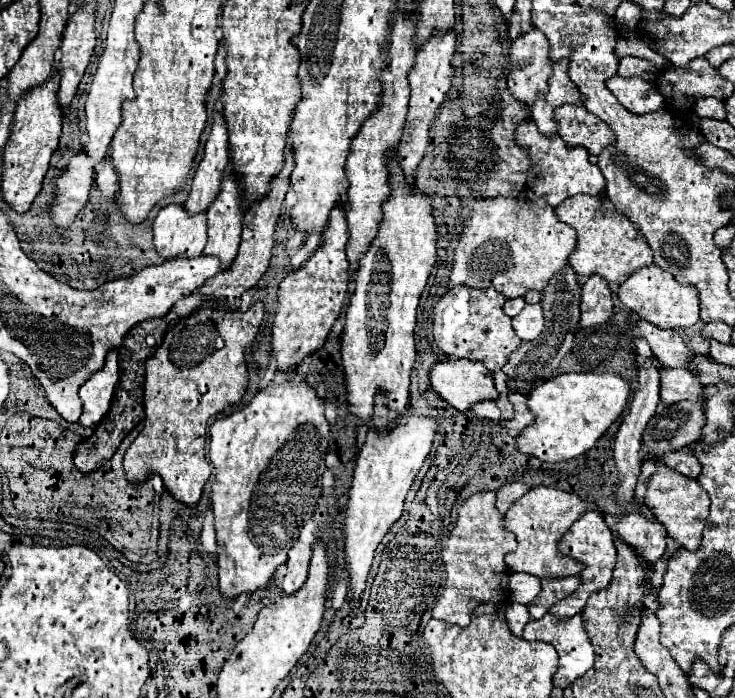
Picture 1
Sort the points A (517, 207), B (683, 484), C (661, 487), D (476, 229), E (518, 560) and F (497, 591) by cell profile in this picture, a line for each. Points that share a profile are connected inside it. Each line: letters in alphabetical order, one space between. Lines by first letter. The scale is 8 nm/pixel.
A D
B C
E
F

